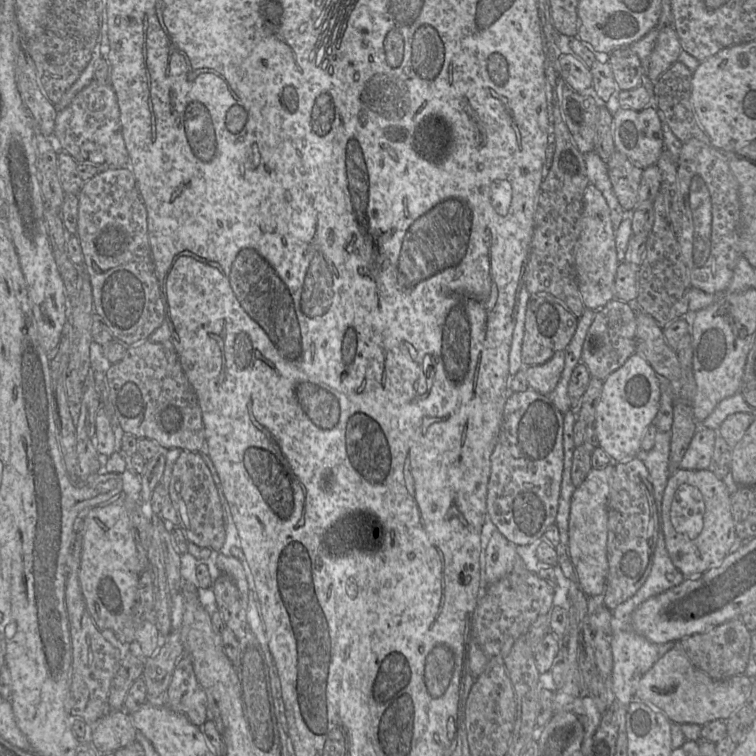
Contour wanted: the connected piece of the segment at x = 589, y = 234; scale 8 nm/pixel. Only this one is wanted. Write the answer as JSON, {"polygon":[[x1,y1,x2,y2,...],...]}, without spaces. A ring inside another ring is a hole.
{"polygon":[[589,183,584,193,581,231,576,253,578,287,586,309,597,311,615,299,614,282,618,265,616,237,610,208,601,191]]}

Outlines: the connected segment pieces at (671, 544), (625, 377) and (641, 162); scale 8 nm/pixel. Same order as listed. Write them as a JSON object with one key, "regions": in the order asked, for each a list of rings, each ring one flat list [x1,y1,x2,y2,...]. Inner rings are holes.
{"regions":[[[679,468,671,473,662,501,662,522,665,544,673,564,686,576,696,577,719,565,738,545,731,494,723,479,712,469,687,470]],[[634,353,616,371,603,381,600,402,597,406,597,417,594,423,600,447,612,458,613,463,630,461,642,450,641,443,647,428,653,424,659,409,660,377,650,364,639,354]],[[655,106,642,110,619,108,613,115,615,149,635,166,645,169,656,164,664,148,664,139]]]}

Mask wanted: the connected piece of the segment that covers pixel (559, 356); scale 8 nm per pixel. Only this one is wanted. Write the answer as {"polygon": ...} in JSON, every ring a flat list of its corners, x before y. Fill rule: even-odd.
{"polygon":[[557,352,544,364,524,367,529,387,542,395,549,396,560,380,564,362,565,352]]}

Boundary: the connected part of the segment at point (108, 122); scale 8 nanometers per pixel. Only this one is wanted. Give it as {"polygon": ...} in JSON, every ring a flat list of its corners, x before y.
{"polygon":[[93,78,65,109,57,113,53,134,59,141,61,150,77,163,129,167,129,153,122,133,120,109,110,82,99,83]]}

